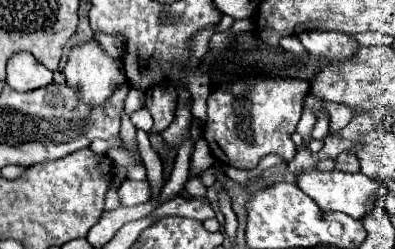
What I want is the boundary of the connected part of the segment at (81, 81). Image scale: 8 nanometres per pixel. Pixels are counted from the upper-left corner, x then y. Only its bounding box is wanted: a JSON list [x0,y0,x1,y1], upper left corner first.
[64,40,124,104]

